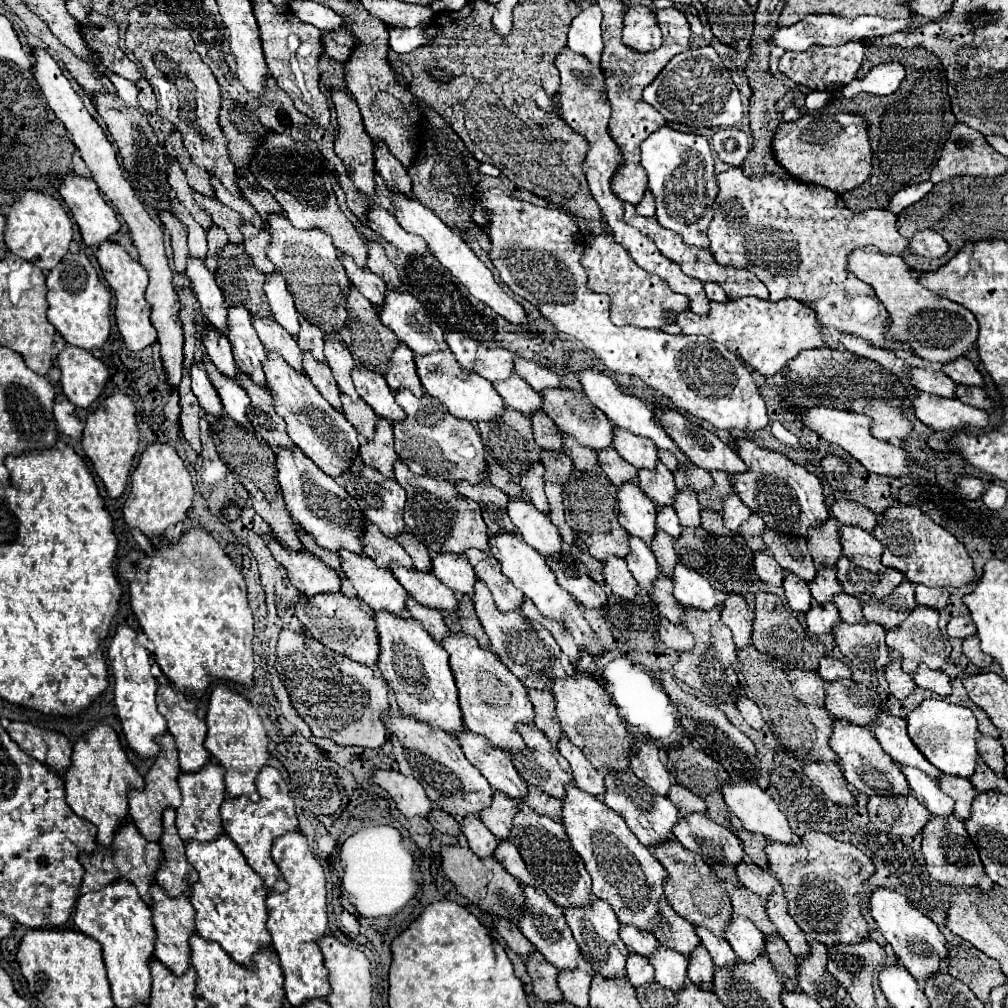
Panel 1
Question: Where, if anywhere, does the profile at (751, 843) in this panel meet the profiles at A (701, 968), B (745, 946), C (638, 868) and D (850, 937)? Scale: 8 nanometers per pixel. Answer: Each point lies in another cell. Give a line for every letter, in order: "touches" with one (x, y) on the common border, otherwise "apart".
A: apart
B: apart
C: apart
D: touches (767, 856)

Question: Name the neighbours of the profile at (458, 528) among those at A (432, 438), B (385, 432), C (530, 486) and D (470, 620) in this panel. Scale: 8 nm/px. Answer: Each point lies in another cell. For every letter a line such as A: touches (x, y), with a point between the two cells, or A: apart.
A: touches (424, 475)
B: touches (394, 467)
C: apart
D: apart

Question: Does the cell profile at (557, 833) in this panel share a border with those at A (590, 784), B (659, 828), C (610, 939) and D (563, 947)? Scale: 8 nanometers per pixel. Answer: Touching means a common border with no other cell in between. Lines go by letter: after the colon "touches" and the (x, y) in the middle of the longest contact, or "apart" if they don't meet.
A: apart
B: apart
C: touches (581, 907)
D: touches (549, 897)

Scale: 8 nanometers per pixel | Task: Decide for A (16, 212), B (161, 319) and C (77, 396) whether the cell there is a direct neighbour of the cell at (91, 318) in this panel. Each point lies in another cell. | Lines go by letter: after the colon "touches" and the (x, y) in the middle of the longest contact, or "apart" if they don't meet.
A: touches (58, 263)
B: apart
C: touches (79, 346)

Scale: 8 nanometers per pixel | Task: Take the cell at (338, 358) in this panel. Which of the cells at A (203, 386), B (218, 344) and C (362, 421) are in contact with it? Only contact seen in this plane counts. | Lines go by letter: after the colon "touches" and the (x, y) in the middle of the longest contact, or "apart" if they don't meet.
A: apart
B: apart
C: touches (350, 398)

